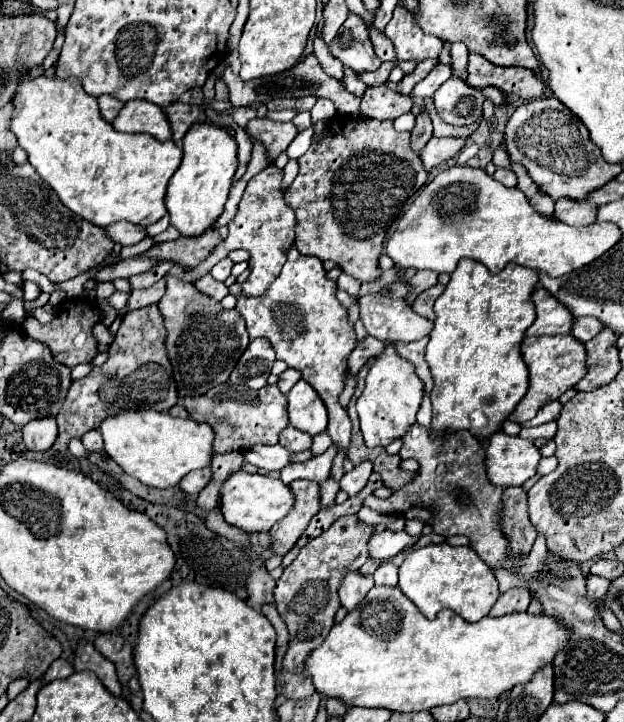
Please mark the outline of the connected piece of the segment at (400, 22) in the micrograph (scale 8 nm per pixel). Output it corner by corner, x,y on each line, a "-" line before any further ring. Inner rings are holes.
401,5
395,7
393,17
385,27
385,35
393,41
401,61
415,59
419,63
427,57
437,59
443,47
441,39
427,35
421,31
421,27
417,27
417,23
413,23
413,15
409,15
409,11

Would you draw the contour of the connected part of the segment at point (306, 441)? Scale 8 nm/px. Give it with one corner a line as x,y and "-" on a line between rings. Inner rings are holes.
291,425
285,431
281,431
281,435
279,435
279,445
293,451
293,453
307,451
311,447
311,441
313,439
307,433
303,433
303,431
299,431
299,429
291,427

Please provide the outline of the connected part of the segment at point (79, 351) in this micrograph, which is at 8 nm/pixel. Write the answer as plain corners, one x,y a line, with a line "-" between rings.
67,299
65,303
61,303
61,307
57,309
57,315
51,323
41,325
37,319
25,319
23,327
27,331
29,337
35,337
37,341
43,341
49,345
53,357
67,365
67,367
75,367
79,363
89,363
95,355
97,355
97,341
93,337
93,325
99,321
97,315
97,303
89,301
89,299

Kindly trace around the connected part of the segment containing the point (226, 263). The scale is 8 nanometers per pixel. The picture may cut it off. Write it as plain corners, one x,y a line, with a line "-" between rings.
229,257
221,259
213,269
211,269
211,275
217,279
217,281
225,281
229,275
231,275
231,267
233,267
233,261

